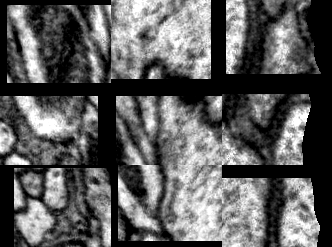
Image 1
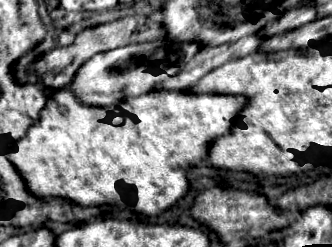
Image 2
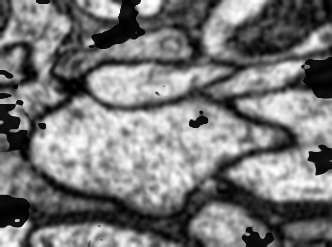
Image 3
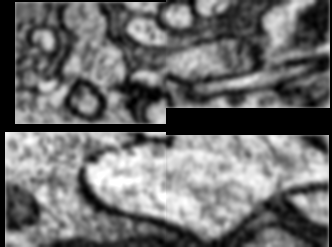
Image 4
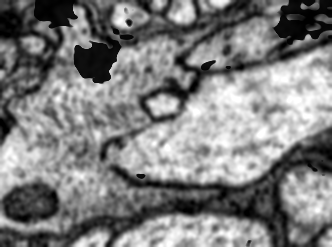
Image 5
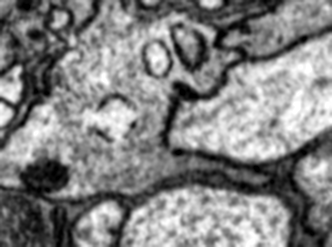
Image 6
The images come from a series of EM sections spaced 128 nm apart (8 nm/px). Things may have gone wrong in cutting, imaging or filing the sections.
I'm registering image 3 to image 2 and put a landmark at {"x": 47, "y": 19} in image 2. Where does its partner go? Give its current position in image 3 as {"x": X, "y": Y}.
{"x": 59, "y": 17}

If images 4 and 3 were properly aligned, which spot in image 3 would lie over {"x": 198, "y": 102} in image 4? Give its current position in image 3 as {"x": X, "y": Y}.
{"x": 168, "y": 90}

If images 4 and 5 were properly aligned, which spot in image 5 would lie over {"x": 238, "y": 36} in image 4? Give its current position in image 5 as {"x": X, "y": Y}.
{"x": 231, "y": 25}

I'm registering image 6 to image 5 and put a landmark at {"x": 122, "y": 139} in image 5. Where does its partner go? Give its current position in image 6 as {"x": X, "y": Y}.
{"x": 128, "y": 121}

